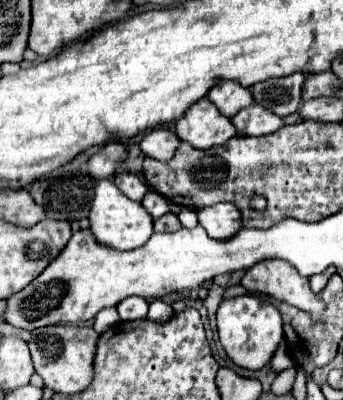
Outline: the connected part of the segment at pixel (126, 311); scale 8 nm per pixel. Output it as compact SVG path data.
M130 296L130 298L124 298L116 308L118 308L120 320L138 320L138 318L146 318L148 300L140 296Z

